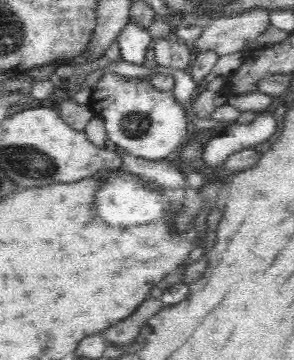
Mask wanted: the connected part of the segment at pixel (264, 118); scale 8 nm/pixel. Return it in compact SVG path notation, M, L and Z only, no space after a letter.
M267 112L260 113L250 124L245 125L232 125L230 128L225 129L223 133L216 133L211 141L204 146L203 161L207 163L208 170L220 170L225 166L226 160L230 154L240 152L244 148L253 148L268 140L270 136L274 136L276 132L276 120L274 116Z

